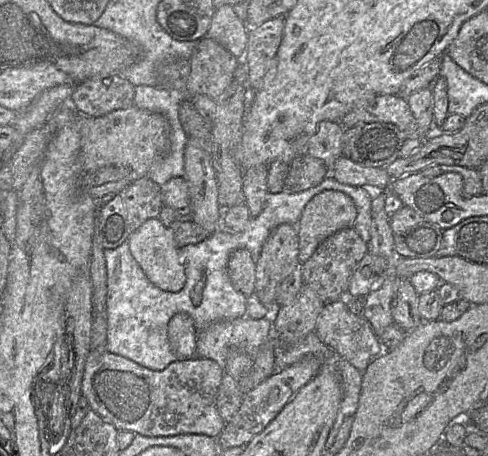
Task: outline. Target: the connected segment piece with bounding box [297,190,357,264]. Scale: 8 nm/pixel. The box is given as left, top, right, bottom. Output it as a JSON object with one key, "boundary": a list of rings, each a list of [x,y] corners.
{"boundary":[[[325,190],[305,206],[297,223],[299,261],[308,261],[317,247],[334,233],[351,228],[357,217],[354,201],[337,190]]]}

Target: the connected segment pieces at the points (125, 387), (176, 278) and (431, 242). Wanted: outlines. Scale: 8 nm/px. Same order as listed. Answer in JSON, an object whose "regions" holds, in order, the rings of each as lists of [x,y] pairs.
{"regions":[[[[91,350],[85,363],[81,392],[82,397],[86,398],[89,402],[90,409],[98,414],[104,421],[112,424],[118,431],[130,431],[147,437],[198,434],[217,438],[225,426],[225,422],[220,416],[216,405],[218,388],[224,373],[224,369],[217,362],[210,359],[194,357],[187,360],[176,360],[164,370],[156,372],[106,350]]],[[[158,218],[146,220],[129,235],[129,250],[135,261],[143,270],[148,280],[161,290],[179,292],[186,282],[184,267],[179,260],[179,250],[172,230]]],[[[423,221],[402,233],[394,234],[394,253],[409,258],[436,257],[442,242],[443,230]]]]}

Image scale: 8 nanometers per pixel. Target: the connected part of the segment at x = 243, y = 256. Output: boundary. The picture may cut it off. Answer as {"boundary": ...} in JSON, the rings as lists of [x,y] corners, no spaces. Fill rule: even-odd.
{"boundary":[[[237,249],[228,260],[228,275],[233,287],[246,297],[255,293],[256,265],[246,249]]]}

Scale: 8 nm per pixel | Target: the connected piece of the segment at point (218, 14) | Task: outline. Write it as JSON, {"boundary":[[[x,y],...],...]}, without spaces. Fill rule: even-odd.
{"boundary":[[[232,6],[216,9],[206,37],[213,39],[237,59],[243,59],[248,43],[250,27],[240,20]]]}

